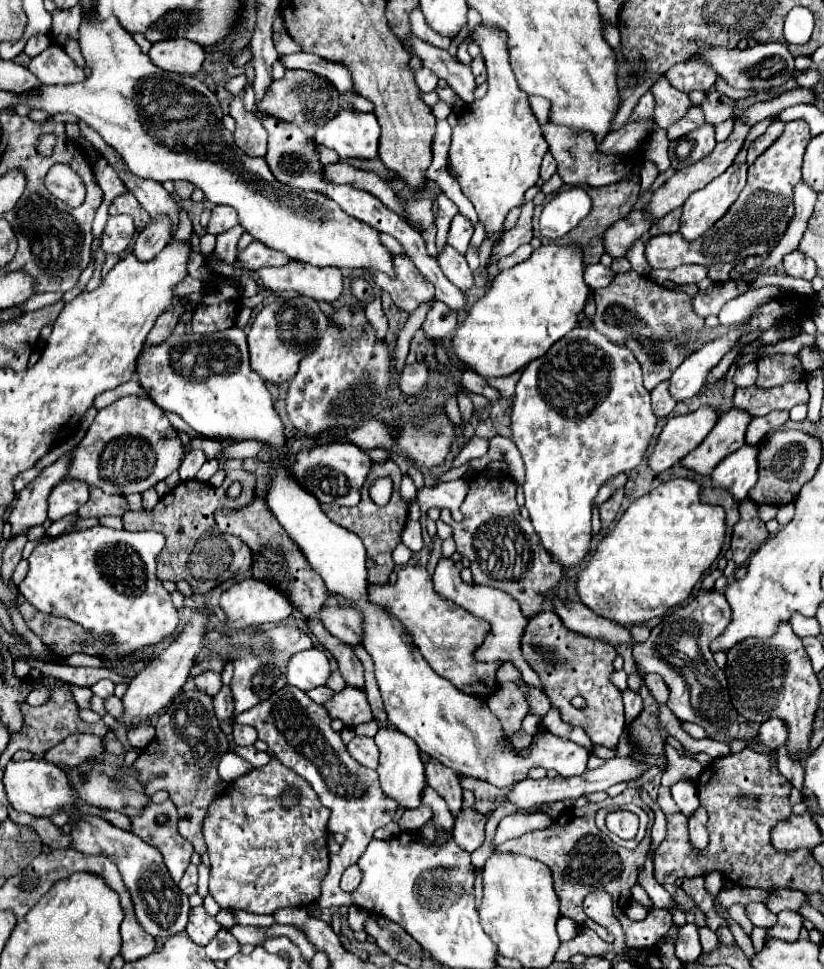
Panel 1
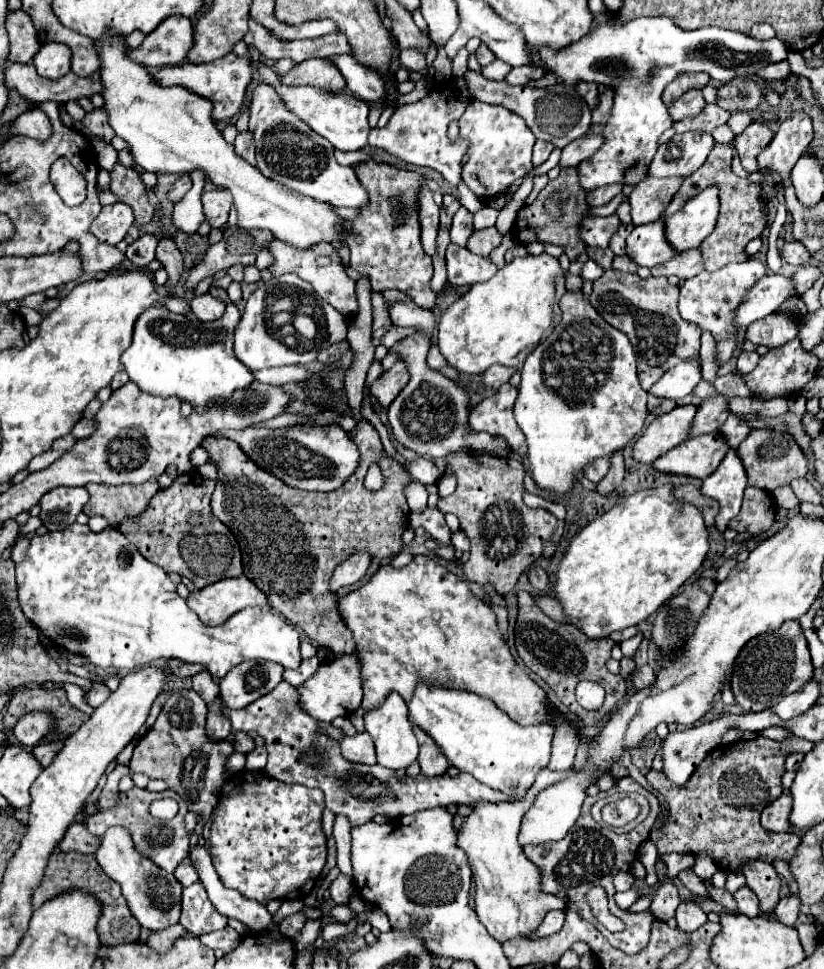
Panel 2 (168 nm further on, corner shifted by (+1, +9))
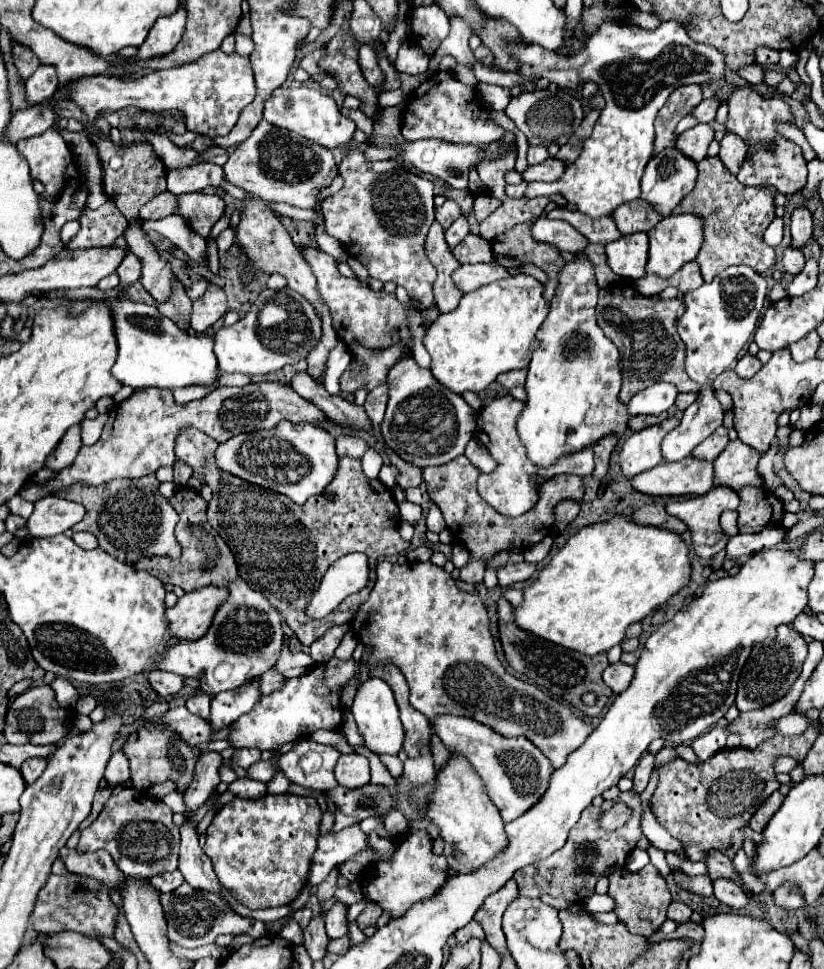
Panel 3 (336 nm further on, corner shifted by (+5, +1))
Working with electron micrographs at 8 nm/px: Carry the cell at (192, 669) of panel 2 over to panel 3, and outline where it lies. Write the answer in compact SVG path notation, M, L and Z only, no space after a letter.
M156 670L156 672L150 672L150 674L148 674L148 680L150 680L150 686L152 686L160 696L168 698L168 696L178 694L178 692L184 688L184 680L186 680L186 678L182 678L182 676L178 676L178 674L172 674L172 672L160 672L160 670Z

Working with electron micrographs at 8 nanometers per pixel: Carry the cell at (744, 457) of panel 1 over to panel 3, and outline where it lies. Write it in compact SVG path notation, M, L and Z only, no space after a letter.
M714 486L708 494L702 496L694 496L694 498L686 498L686 500L678 500L678 502L670 502L666 506L668 514L680 518L682 522L686 522L686 526L692 532L692 542L694 542L694 552L702 558L712 558L716 556L720 550L726 548L726 536L720 528L720 514L724 510L736 510L740 504L740 496L736 490L728 488L728 486Z

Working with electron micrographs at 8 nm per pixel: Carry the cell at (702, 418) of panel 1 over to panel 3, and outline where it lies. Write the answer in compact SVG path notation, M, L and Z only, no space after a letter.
M666 418L656 426L648 426L626 438L620 452L620 468L624 476L632 478L644 470L650 470L662 462L660 444L664 436L678 426L678 418Z

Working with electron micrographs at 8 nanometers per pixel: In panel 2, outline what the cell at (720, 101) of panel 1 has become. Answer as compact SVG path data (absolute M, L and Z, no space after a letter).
M734 78L718 90L718 104L728 112L752 112L760 100L762 90L754 78Z

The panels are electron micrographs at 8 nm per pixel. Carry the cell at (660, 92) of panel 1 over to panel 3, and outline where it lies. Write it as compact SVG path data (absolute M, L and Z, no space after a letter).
M706 98L706 100L702 100L696 108L692 108L690 116L694 116L698 122L712 122L714 116L716 116L718 104L720 104L720 100L716 100L716 98Z

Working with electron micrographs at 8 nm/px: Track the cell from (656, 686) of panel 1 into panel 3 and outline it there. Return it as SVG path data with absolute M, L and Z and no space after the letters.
M622 662L610 664L602 673L603 681L614 690L614 694L624 692L632 682L632 678L634 678L634 666L628 666Z

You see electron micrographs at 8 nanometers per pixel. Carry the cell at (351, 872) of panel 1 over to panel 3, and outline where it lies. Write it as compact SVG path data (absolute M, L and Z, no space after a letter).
M336 902L324 916L326 920L326 932L328 932L328 938L344 938L348 936L348 920L346 920L346 904L342 902Z

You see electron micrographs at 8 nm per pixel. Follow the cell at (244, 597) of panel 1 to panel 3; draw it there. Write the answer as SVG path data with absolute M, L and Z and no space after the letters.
M204 586L184 594L174 608L168 608L166 614L172 634L186 640L202 638L212 626L218 608L228 600L228 596L230 592L226 588L216 586Z

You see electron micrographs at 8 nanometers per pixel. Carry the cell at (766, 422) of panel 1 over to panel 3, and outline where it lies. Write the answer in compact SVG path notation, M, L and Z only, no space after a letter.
M720 426L720 430L716 430L716 434L708 436L704 442L700 442L696 446L696 450L692 452L692 456L696 458L704 458L704 460L716 460L720 456L720 452L726 448L728 444L728 430L724 426Z

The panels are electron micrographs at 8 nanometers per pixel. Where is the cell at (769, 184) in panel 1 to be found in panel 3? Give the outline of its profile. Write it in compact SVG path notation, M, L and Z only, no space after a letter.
M636 232L630 236L622 236L616 242L606 246L608 266L622 278L638 280L646 276L648 264L648 234Z

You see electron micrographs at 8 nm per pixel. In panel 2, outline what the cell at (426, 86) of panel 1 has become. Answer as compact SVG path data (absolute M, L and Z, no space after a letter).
M402 50L400 52L400 62L408 70L424 72L424 68L426 68L426 54L420 52L420 50Z

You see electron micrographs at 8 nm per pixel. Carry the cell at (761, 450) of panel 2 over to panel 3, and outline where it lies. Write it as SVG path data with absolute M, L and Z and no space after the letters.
M740 440L728 442L720 458L714 460L714 484L730 486L732 490L740 490L744 486L764 488L764 480L756 468L758 460L760 454L752 446Z

